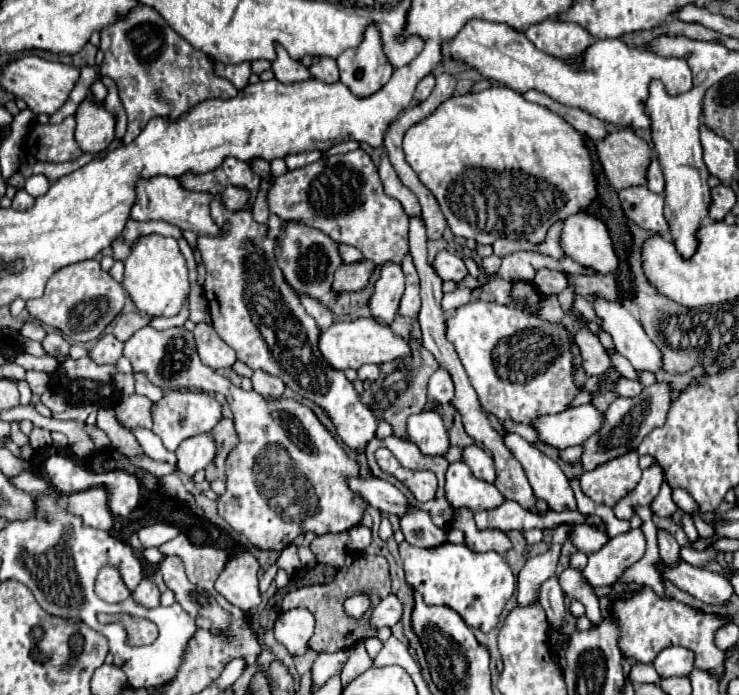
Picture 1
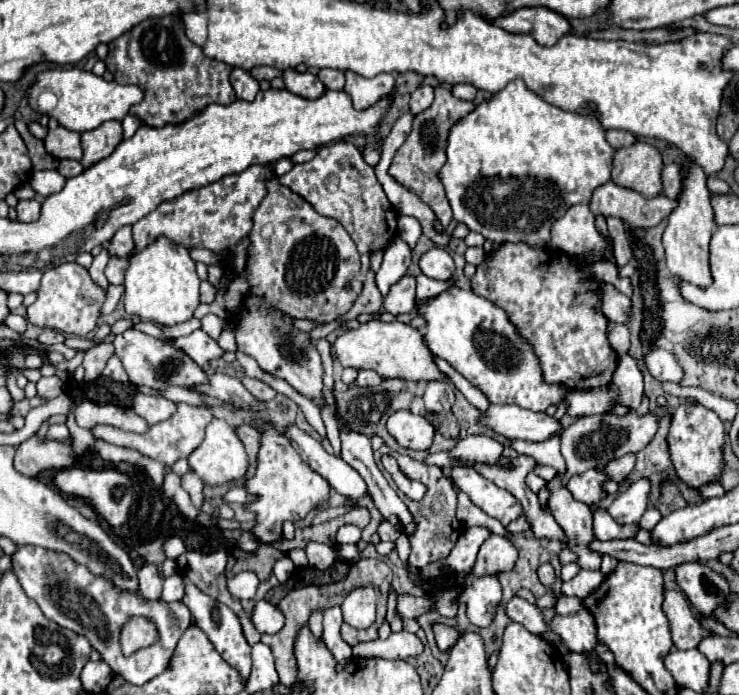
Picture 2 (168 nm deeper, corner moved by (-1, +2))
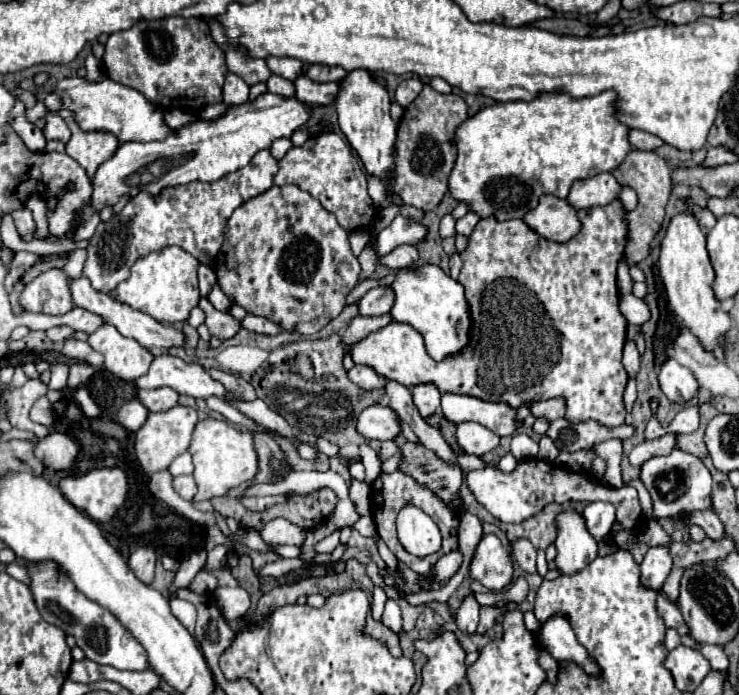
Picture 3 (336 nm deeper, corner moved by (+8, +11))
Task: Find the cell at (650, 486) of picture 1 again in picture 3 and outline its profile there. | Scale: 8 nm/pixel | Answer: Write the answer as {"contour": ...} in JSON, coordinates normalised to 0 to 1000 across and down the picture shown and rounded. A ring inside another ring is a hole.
{"contour":[[[800,722],[789,734],[789,745],[802,774],[813,780],[827,765],[827,757],[832,754],[832,728],[827,722]]]}

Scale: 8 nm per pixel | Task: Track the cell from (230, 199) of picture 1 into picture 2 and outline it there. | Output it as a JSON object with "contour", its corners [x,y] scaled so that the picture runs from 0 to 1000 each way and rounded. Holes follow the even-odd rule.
{"contour":[[[341,237],[338,243],[309,252],[287,266],[254,275],[235,289],[219,292],[214,301],[192,312],[179,324],[181,329],[181,361],[173,370],[149,370],[141,396],[152,410],[168,407],[168,393],[176,381],[176,370],[189,364],[195,355],[200,355],[206,347],[211,347],[217,338],[227,341],[238,353],[249,358],[284,358],[290,364],[306,364],[314,361],[338,332],[341,327],[341,306],[349,301],[355,286],[360,283],[360,260],[371,255],[368,237]]]}

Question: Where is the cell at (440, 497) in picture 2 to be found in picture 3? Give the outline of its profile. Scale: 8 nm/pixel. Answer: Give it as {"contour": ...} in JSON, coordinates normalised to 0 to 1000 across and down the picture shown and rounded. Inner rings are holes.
{"contour":[[[537,676],[532,682],[516,682],[502,702],[505,706],[505,714],[502,714],[502,719],[505,719],[505,745],[507,745],[507,754],[510,754],[510,768],[526,786],[526,791],[537,800],[537,806],[548,809],[564,826],[581,829],[581,820],[591,809],[591,803],[567,803],[567,800],[556,800],[553,794],[545,794],[545,786],[540,783],[540,774],[535,771],[535,742],[540,740],[540,731],[545,731],[551,725],[562,725],[564,731],[572,731],[572,737],[578,737],[586,745],[586,751],[594,757],[594,763],[597,763],[599,786],[597,786],[594,797],[605,797],[605,794],[610,794],[618,786],[621,742],[616,737],[610,737],[610,731],[605,731],[605,725],[599,725],[599,719],[594,719],[594,714],[589,714],[581,702],[572,702],[572,696],[562,696],[562,691],[556,691],[556,685],[551,685],[543,676]],[[521,685],[535,685],[535,688],[521,688]]]}

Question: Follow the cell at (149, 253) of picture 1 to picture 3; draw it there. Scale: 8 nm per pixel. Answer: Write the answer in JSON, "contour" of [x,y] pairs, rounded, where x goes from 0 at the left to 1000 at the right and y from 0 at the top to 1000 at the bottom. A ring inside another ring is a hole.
{"contour":[[[226,354],[215,363],[204,363],[177,383],[177,397],[172,403],[158,409],[158,432],[221,466],[250,463],[256,458],[256,446],[269,435],[267,380],[269,377],[242,354]]]}

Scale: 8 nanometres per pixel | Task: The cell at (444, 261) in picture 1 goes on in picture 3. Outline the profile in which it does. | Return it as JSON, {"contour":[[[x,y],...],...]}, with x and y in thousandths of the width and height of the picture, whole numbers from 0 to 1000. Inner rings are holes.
{"contour":[[[548,351],[548,354],[535,357],[529,365],[518,368],[513,377],[521,380],[521,383],[526,383],[529,388],[543,388],[543,386],[553,386],[553,383],[556,383],[559,377],[564,377],[564,374],[567,374],[564,357]]]}

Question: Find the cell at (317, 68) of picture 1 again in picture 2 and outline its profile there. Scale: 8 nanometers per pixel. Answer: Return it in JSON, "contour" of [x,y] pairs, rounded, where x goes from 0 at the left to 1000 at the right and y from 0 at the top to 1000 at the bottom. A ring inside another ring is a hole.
{"contour":[[[433,99],[430,114],[441,122],[441,128],[449,131],[463,131],[465,128],[465,105],[455,99]]]}

